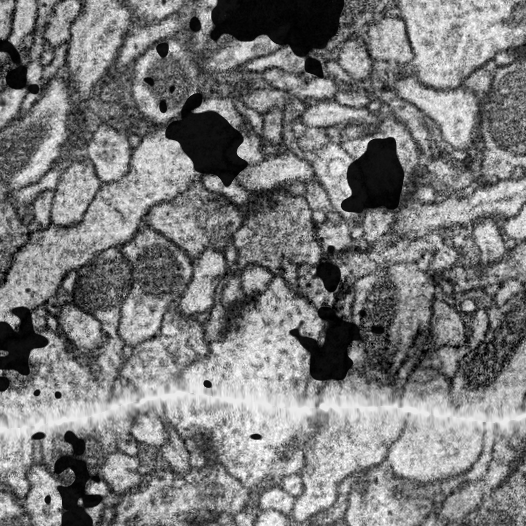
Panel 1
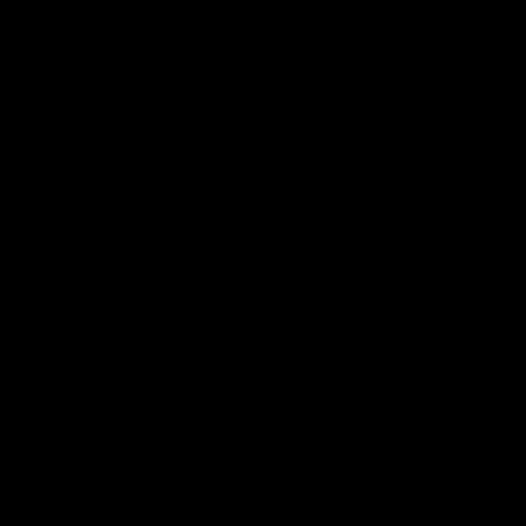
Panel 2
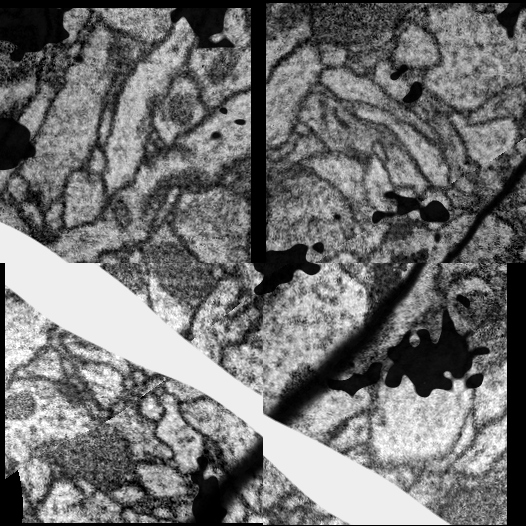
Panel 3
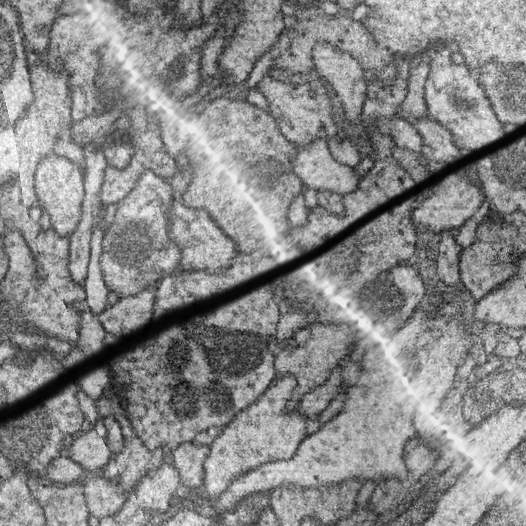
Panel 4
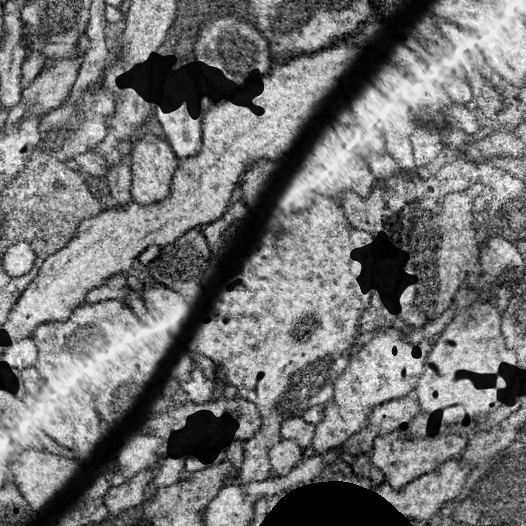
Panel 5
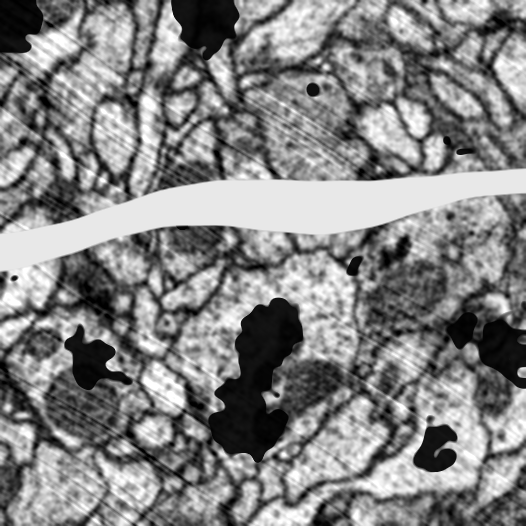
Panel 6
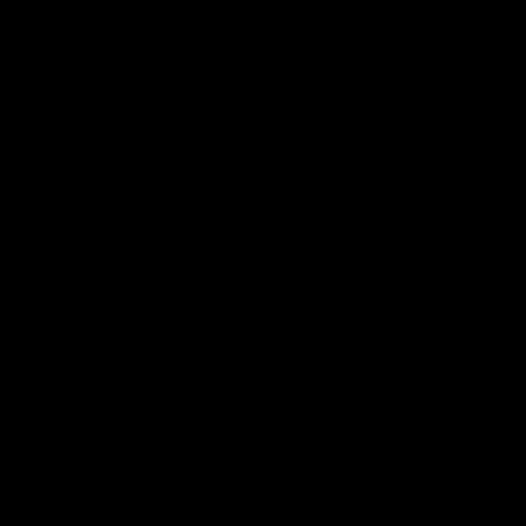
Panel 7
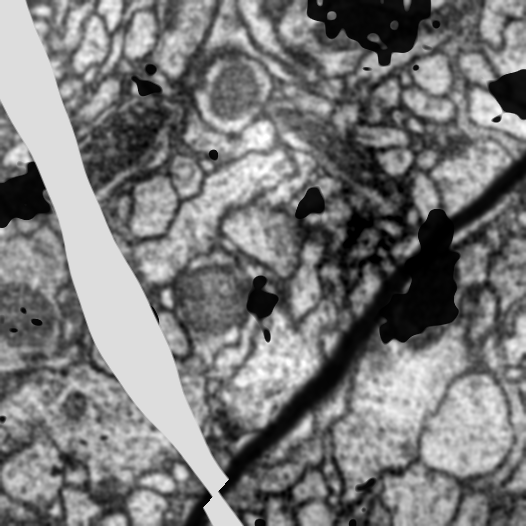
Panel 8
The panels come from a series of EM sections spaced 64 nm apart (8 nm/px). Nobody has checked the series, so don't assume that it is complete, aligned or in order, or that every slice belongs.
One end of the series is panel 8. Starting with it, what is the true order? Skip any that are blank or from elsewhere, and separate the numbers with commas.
8, 1, 5, 3, 6, 4

